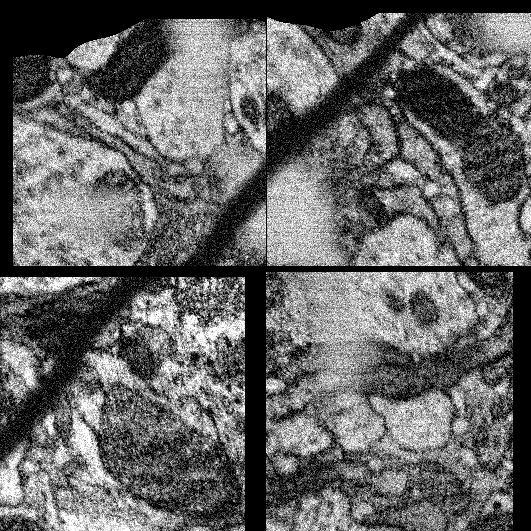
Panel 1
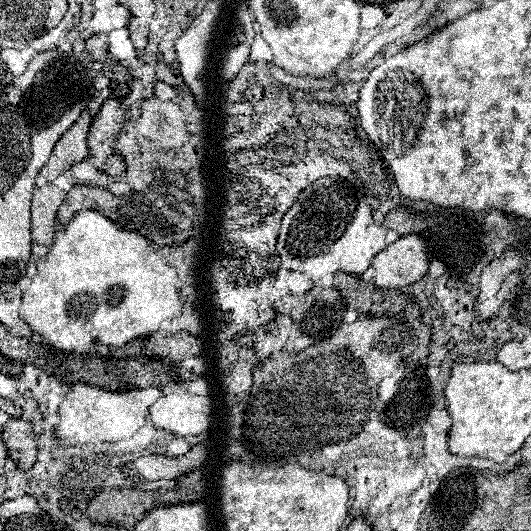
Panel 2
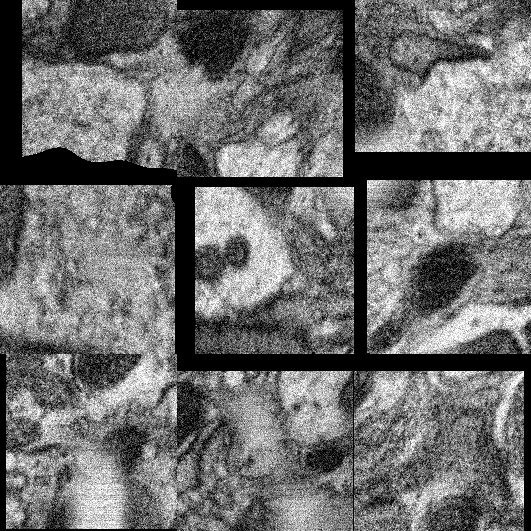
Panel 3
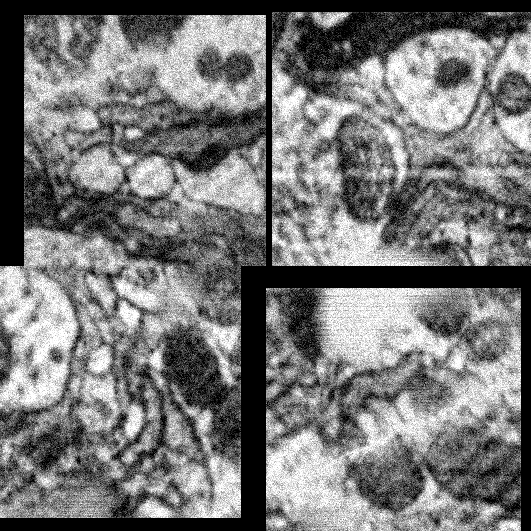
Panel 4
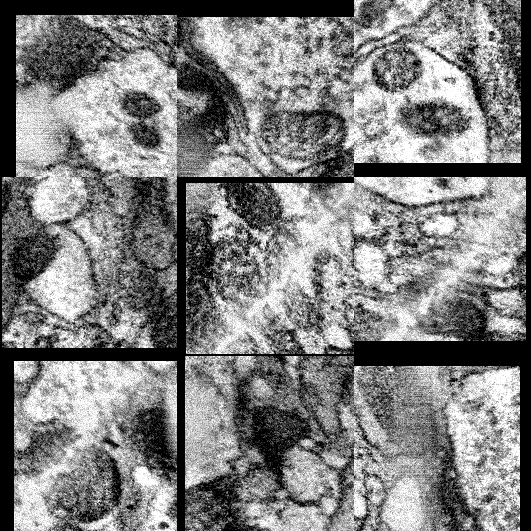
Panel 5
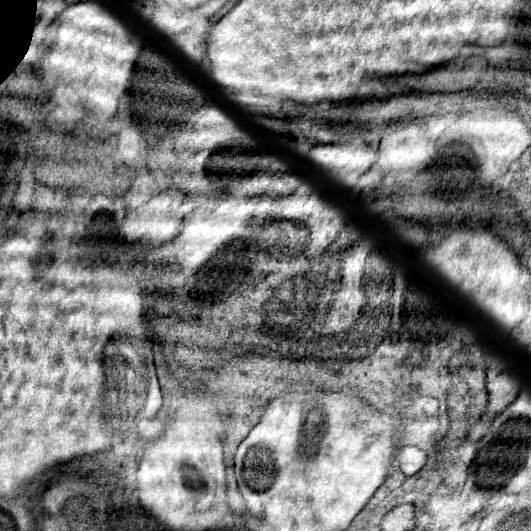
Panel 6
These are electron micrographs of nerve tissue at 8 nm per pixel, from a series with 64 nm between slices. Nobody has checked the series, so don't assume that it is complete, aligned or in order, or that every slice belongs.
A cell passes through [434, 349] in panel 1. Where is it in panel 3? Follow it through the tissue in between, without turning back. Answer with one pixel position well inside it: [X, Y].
[227, 245]

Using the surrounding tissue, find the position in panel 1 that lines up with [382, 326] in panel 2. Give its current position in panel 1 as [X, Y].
[93, 368]

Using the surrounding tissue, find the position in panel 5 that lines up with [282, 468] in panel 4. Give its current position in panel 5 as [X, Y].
[54, 375]

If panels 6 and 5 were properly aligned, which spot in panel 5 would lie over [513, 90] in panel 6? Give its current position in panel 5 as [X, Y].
[129, 297]

